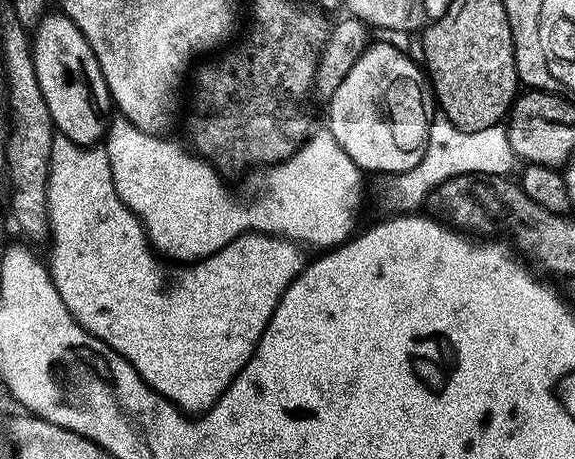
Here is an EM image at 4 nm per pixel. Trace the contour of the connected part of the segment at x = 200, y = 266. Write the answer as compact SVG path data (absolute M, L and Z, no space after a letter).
M55 134L52 141L46 195L49 215L48 239L50 244L54 242L50 247L48 270L68 313L72 313L74 320L88 333L92 333L100 341L107 343L117 355L123 355L153 391L164 396L179 411L189 413L194 417L201 415L203 411L208 411L212 404L230 388L232 381L244 369L244 365L258 347L260 337L264 333L272 313L277 309L282 294L286 292L291 281L301 275L302 268L308 262L307 256L302 256L303 248L299 244L293 243L291 239L284 239L280 235L267 235L265 233L241 235L239 239L233 239L224 249L208 256L207 259L190 261L185 265L171 265L169 262L163 261L158 252L151 247L142 222L130 212L128 205L124 205L124 201L116 193L116 185L112 181L112 168L109 165L108 153L104 147L102 145L82 147L66 135Z

